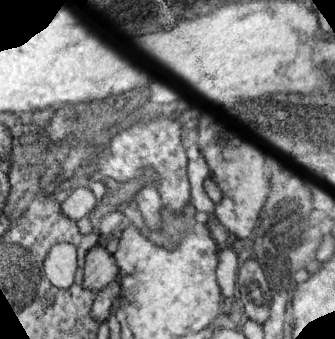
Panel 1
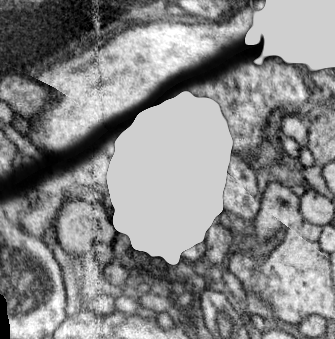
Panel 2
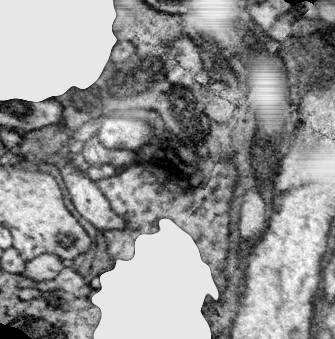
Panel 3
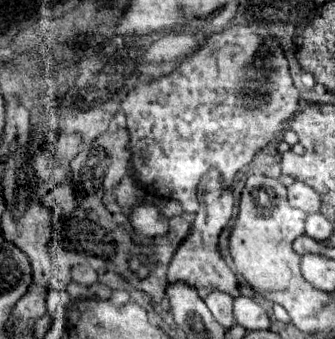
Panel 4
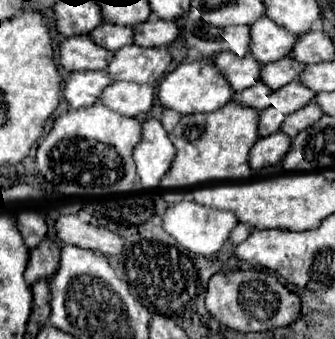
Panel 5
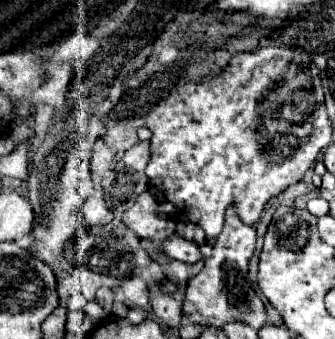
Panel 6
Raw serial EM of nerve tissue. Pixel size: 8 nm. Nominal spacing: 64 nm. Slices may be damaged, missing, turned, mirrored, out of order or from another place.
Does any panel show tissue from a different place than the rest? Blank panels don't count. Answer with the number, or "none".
5

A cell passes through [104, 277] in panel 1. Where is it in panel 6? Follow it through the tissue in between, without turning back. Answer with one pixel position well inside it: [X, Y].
[333, 232]

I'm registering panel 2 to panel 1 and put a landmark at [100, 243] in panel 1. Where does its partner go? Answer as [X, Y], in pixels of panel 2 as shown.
[300, 180]

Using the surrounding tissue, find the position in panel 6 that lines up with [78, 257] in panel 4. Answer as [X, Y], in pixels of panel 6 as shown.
[100, 276]

